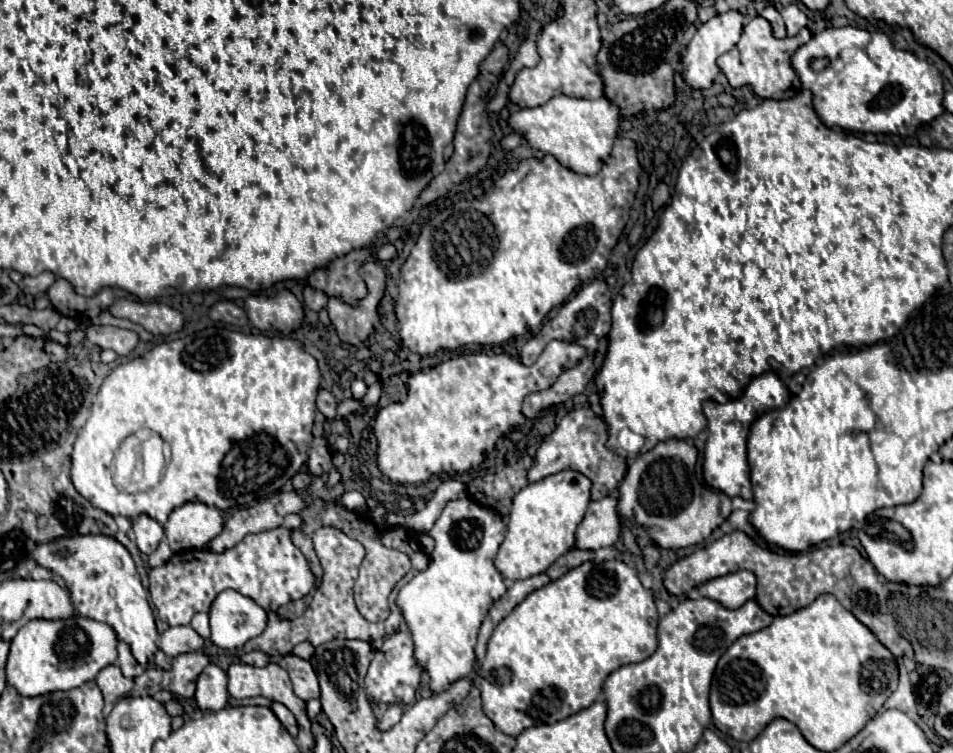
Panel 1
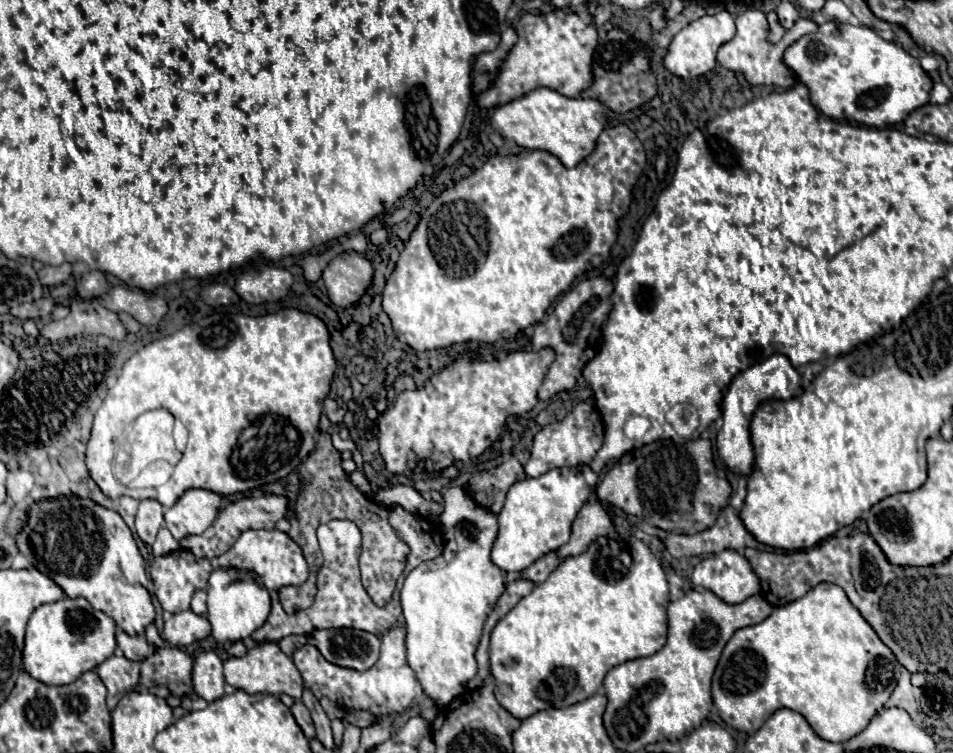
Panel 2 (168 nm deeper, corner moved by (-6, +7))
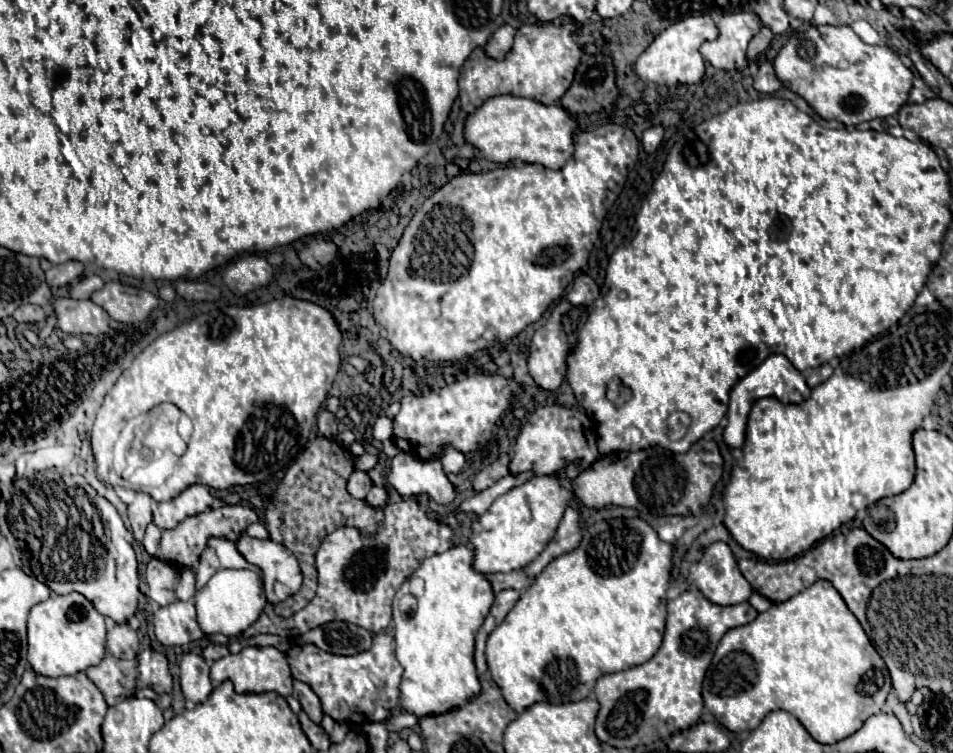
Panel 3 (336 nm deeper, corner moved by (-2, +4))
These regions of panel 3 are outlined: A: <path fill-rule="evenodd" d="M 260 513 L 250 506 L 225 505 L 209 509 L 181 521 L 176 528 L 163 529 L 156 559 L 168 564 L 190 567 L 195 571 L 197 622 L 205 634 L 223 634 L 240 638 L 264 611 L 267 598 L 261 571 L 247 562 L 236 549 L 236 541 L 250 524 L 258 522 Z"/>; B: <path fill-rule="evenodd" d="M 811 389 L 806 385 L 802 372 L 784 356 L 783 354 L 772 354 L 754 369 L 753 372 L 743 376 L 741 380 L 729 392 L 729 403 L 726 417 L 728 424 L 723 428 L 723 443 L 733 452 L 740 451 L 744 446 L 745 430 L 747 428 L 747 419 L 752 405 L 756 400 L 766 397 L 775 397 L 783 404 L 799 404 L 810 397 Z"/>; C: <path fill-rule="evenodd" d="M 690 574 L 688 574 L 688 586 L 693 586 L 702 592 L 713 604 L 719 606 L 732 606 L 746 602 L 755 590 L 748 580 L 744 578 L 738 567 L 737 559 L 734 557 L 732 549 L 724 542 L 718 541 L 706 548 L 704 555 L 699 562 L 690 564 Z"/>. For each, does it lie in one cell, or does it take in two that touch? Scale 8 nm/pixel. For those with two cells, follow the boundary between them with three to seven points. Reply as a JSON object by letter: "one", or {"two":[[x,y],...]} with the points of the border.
{"A":{"two":[[235,541],[223,536],[213,536],[207,542],[193,569]]},"B":"one","C":"one"}

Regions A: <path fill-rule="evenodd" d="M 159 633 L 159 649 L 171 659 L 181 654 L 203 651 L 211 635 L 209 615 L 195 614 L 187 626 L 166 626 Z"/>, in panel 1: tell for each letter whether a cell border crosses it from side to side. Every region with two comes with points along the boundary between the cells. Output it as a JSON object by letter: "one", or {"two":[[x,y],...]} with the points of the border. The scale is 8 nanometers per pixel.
{"A":{"two":[[188,625],[198,632],[207,640]]}}

